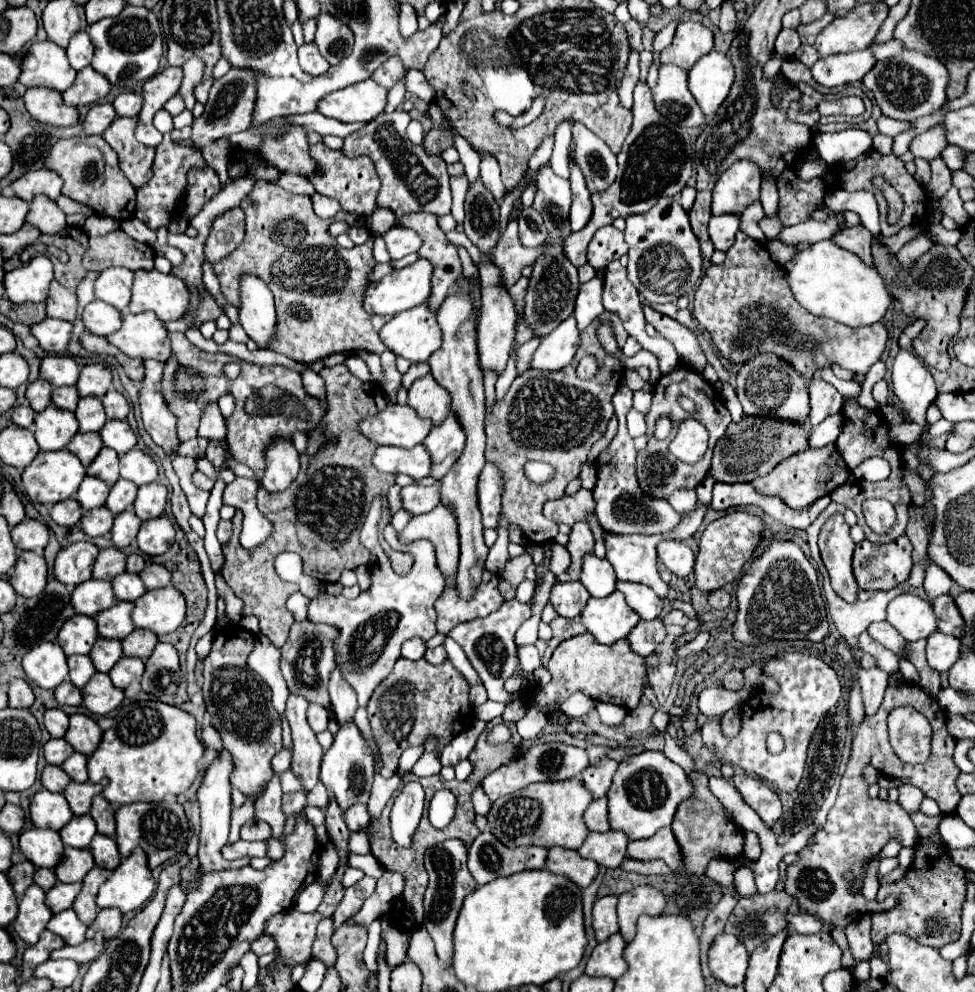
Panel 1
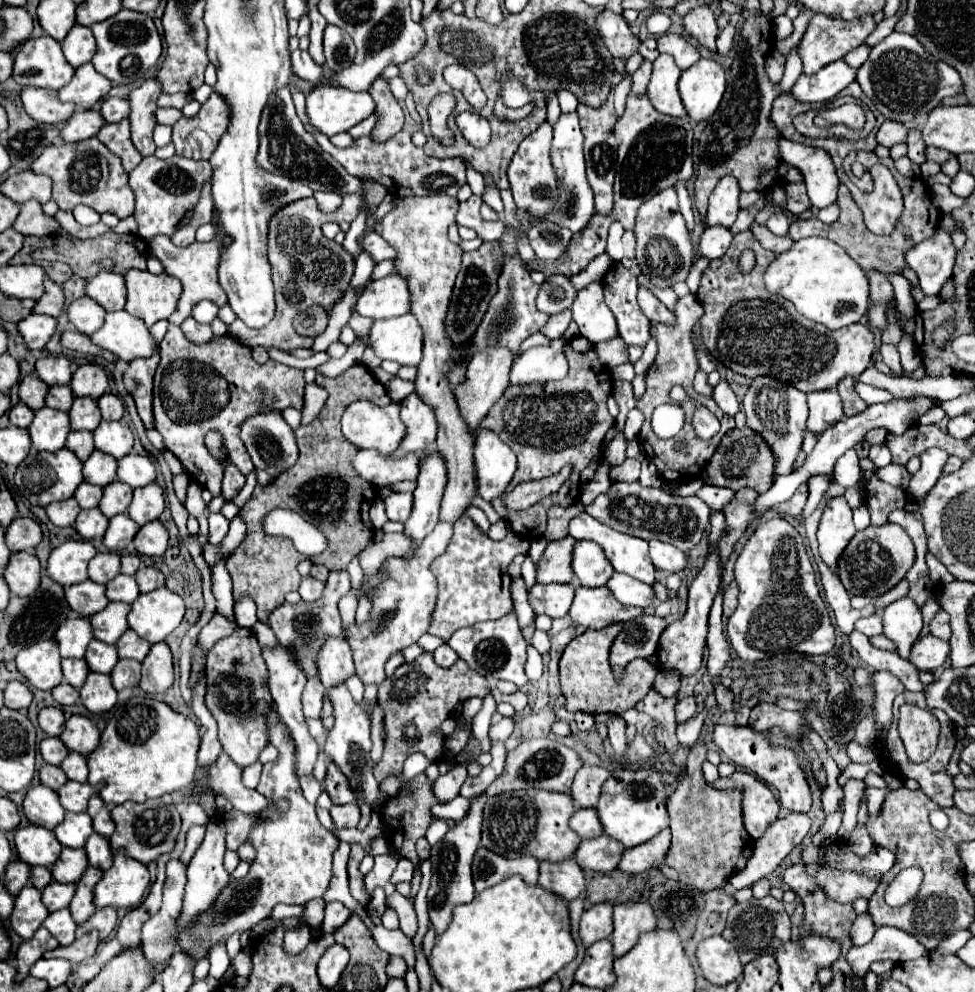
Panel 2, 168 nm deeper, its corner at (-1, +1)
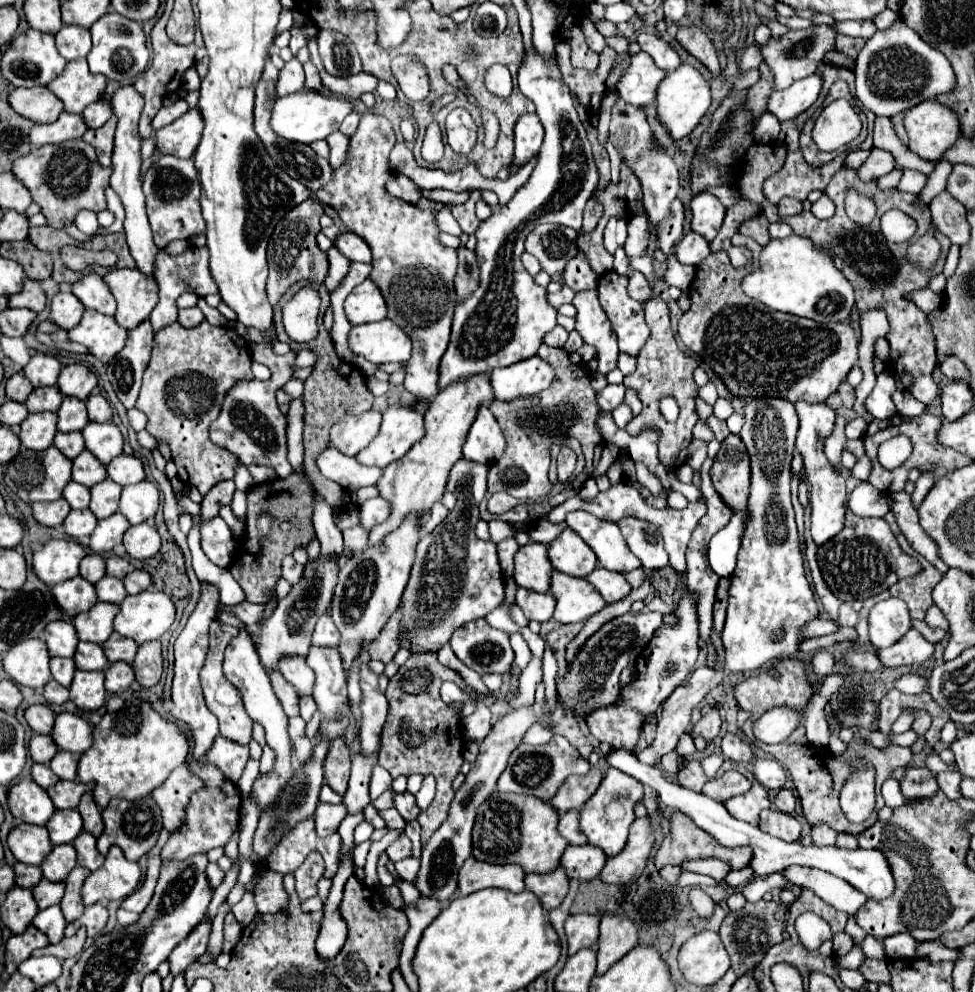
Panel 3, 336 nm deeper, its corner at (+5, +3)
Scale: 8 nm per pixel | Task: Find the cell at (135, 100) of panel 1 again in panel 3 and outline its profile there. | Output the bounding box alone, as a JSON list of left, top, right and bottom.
[82,101,112,129]

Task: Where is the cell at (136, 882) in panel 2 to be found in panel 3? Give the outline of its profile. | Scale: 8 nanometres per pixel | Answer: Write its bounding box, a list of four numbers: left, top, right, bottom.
[82,847,140,905]

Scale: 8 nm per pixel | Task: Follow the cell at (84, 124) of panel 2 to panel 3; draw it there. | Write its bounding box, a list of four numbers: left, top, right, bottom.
[30,113,86,147]

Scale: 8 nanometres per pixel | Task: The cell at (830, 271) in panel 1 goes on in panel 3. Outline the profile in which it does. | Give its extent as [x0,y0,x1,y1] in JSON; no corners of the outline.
[742,235,854,323]

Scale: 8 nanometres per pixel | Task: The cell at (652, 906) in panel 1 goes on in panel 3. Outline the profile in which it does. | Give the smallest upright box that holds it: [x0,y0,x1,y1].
[596,915,638,975]

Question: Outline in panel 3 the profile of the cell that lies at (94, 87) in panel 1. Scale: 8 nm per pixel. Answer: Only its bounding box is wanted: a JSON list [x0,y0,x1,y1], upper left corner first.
[48,59,106,113]

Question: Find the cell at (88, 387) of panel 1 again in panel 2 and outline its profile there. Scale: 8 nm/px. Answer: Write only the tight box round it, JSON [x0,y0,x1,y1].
[72,363,108,399]

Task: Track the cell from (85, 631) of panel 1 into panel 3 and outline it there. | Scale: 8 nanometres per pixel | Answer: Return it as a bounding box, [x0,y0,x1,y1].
[46,621,78,657]

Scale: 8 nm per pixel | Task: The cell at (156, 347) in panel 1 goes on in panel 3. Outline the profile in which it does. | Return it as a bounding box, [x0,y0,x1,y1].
[68,309,128,363]

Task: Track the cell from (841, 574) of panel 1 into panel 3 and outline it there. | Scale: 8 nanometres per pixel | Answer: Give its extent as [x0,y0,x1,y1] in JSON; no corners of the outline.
[796,403,846,545]

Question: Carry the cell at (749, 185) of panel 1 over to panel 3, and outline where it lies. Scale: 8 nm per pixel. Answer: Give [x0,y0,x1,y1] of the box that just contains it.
[692,193,726,241]

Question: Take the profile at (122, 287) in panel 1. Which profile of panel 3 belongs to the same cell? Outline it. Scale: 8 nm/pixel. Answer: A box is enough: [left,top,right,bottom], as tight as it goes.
[72,273,116,315]

